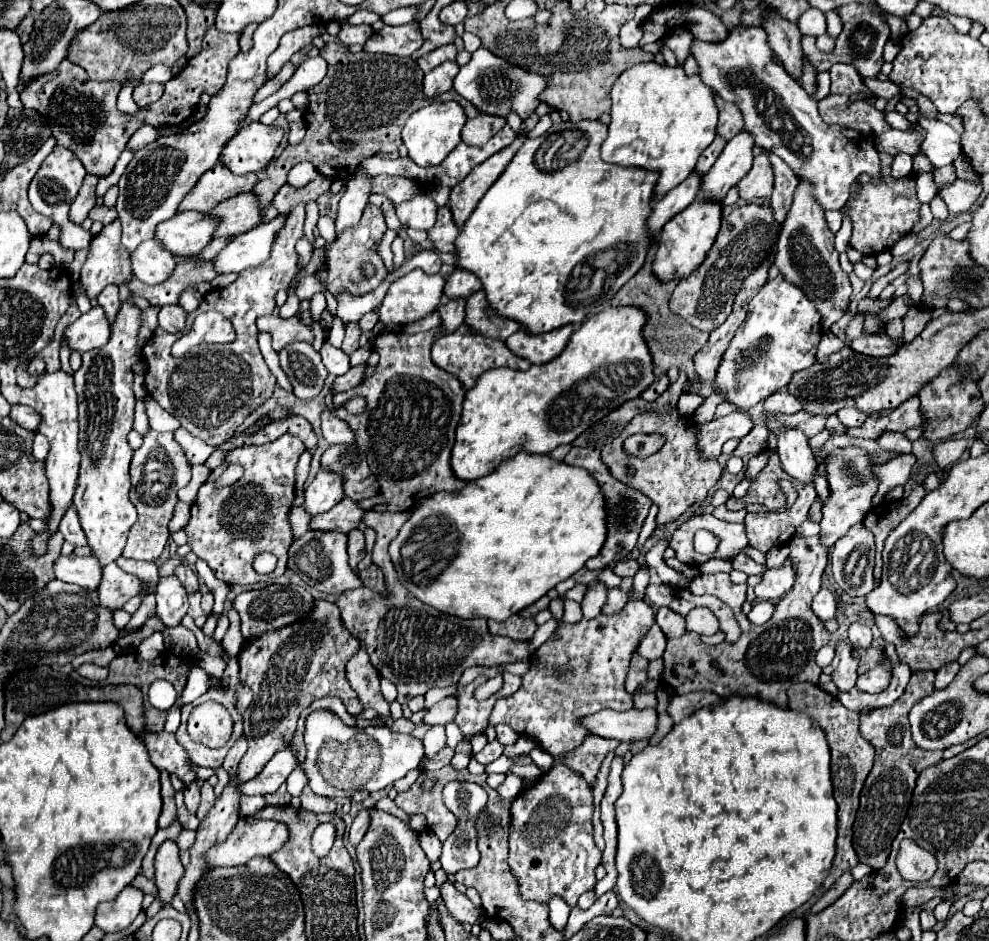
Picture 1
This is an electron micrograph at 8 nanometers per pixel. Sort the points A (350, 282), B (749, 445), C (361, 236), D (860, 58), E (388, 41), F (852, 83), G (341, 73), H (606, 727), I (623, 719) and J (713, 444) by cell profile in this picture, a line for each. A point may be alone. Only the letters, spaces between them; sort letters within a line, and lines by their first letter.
A C
B
D
E
F
G
H I
J

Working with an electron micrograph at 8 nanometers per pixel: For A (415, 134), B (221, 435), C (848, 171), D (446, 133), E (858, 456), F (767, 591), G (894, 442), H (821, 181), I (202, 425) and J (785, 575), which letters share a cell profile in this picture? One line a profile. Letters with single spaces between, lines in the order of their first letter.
A D
B I
C H
E
F J
G

